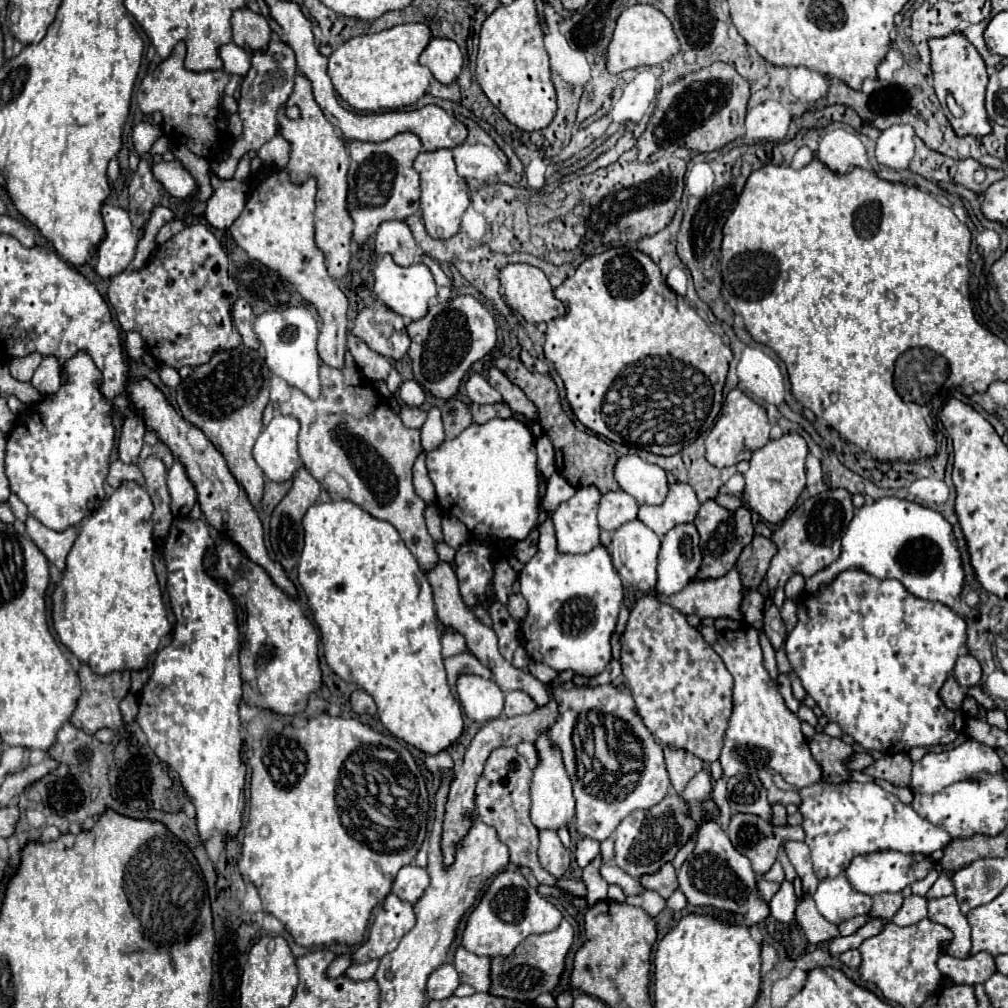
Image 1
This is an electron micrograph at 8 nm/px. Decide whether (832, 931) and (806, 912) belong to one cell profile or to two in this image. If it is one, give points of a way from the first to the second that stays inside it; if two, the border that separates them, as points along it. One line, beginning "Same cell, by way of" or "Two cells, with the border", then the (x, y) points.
Same cell, by way of (817, 920)

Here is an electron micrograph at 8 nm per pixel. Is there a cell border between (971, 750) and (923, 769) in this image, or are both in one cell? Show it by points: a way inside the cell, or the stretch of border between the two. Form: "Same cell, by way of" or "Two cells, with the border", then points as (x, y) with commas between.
Same cell, by way of (934, 772)

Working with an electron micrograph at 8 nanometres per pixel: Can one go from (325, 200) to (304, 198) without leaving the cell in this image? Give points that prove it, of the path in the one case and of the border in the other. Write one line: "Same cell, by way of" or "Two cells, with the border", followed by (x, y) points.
Two cells, with the border (285, 169), (288, 171), (290, 182), (296, 186), (301, 186), (305, 181), (312, 178), (316, 179), (315, 242), (323, 255)

